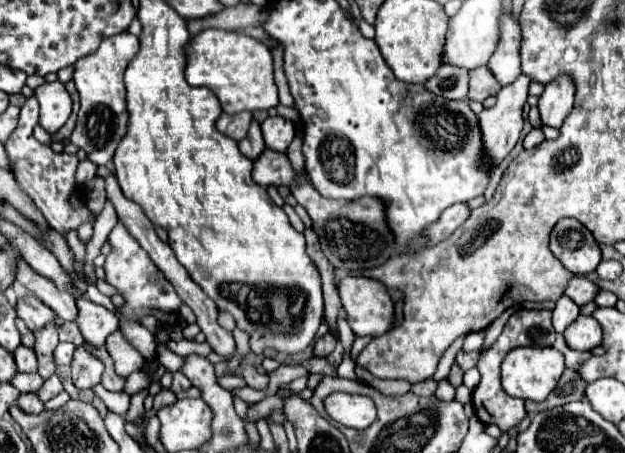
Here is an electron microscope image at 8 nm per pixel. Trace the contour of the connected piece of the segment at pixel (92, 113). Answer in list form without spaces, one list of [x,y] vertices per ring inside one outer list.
[[[121,33],[111,39],[105,39],[95,53],[81,57],[75,63],[73,83],[81,97],[81,109],[71,141],[79,149],[85,149],[89,161],[93,161],[95,165],[107,165],[113,159],[113,153],[127,131],[123,73],[129,61],[135,57],[137,49],[139,49],[139,39],[131,33]]]

